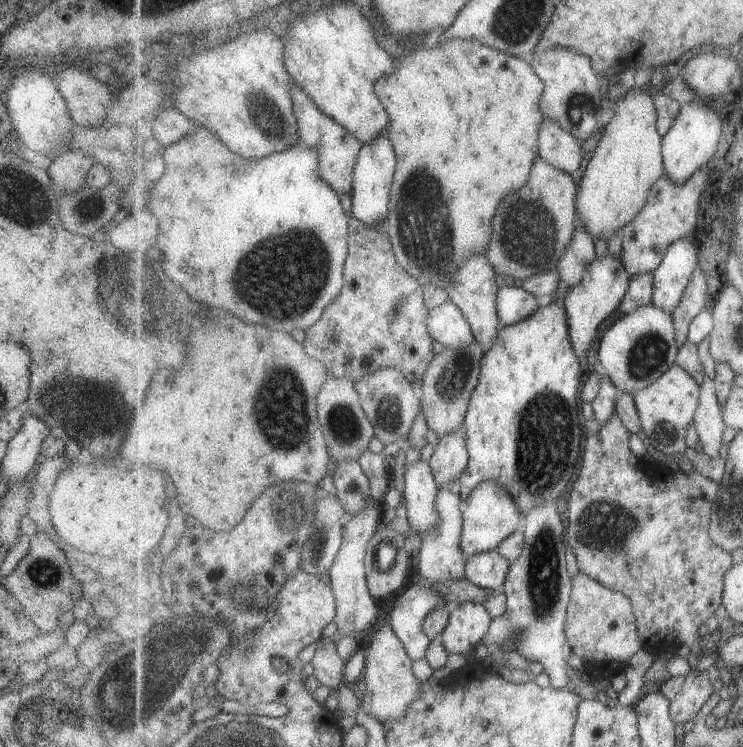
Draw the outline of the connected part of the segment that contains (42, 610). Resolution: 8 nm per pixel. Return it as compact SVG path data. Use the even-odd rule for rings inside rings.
M42 532L28 537L27 554L16 564L13 570L1 581L2 587L21 604L25 614L42 633L48 633L59 626L59 616L73 608L81 598L81 586L69 571L70 563L55 543Z

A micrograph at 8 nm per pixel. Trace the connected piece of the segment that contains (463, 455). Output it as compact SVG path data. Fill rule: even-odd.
M465 425L454 433L439 438L428 463L431 465L440 490L452 483L458 483L467 468L469 459Z

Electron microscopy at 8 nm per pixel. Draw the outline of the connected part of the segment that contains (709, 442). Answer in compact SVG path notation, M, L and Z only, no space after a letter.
M706 378L701 386L700 406L693 425L699 436L699 448L710 457L721 456L719 450L723 446L723 432L727 423L714 380Z

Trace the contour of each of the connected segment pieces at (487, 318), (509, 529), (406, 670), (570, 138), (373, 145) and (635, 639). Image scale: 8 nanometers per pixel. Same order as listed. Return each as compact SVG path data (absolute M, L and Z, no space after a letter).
M486 253L474 255L450 277L449 301L457 304L464 312L472 327L475 340L479 341L479 344L482 344L486 351L493 346L499 331L503 327L500 324L496 301L498 290L497 273Z
M497 481L480 484L464 503L463 511L461 546L465 558L477 553L497 550L505 539L523 527L525 518L516 503L516 497Z
M374 628L373 640L366 656L366 693L362 698L362 710L379 722L401 721L408 715L408 708L418 699L422 682L413 674L413 659L409 656L403 641L392 628Z
M546 118L540 130L540 156L549 164L573 174L583 162L581 141L561 128L560 124Z
M382 133L373 142L362 145L354 172L354 191L352 196L353 218L375 227L380 221L387 222L392 200L392 182L398 167L398 158L394 144L387 133Z
M581 572L572 580L566 633L572 652L593 664L593 672L597 672L597 676L623 672L629 666L629 660L633 660L633 656L644 649L632 600L625 593L613 590Z

